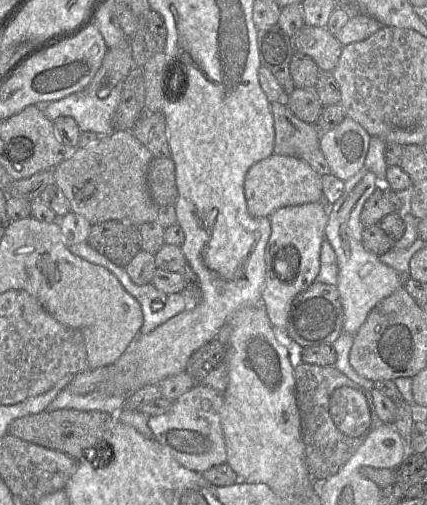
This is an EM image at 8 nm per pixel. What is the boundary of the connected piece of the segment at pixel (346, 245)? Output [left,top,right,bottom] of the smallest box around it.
[325,168,407,335]

